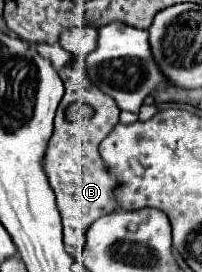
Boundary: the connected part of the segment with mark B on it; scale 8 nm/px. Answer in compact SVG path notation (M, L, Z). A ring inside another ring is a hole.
M65 67L59 75L65 85L65 97L61 99L61 105L55 115L55 129L53 129L53 137L49 139L49 145L47 145L47 151L43 157L43 169L45 169L47 181L53 189L53 193L57 197L57 209L63 219L63 241L67 245L75 247L75 251L79 251L83 247L83 235L89 229L89 225L95 219L115 211L113 177L107 175L97 147L117 125L119 107L115 105L115 101L109 95L105 95L101 89L97 89L91 83L91 79L87 77L87 73L83 69ZM73 103L91 105L95 109L95 115L91 119L77 121L77 123L65 121L63 111L65 111L65 107L69 107Z

